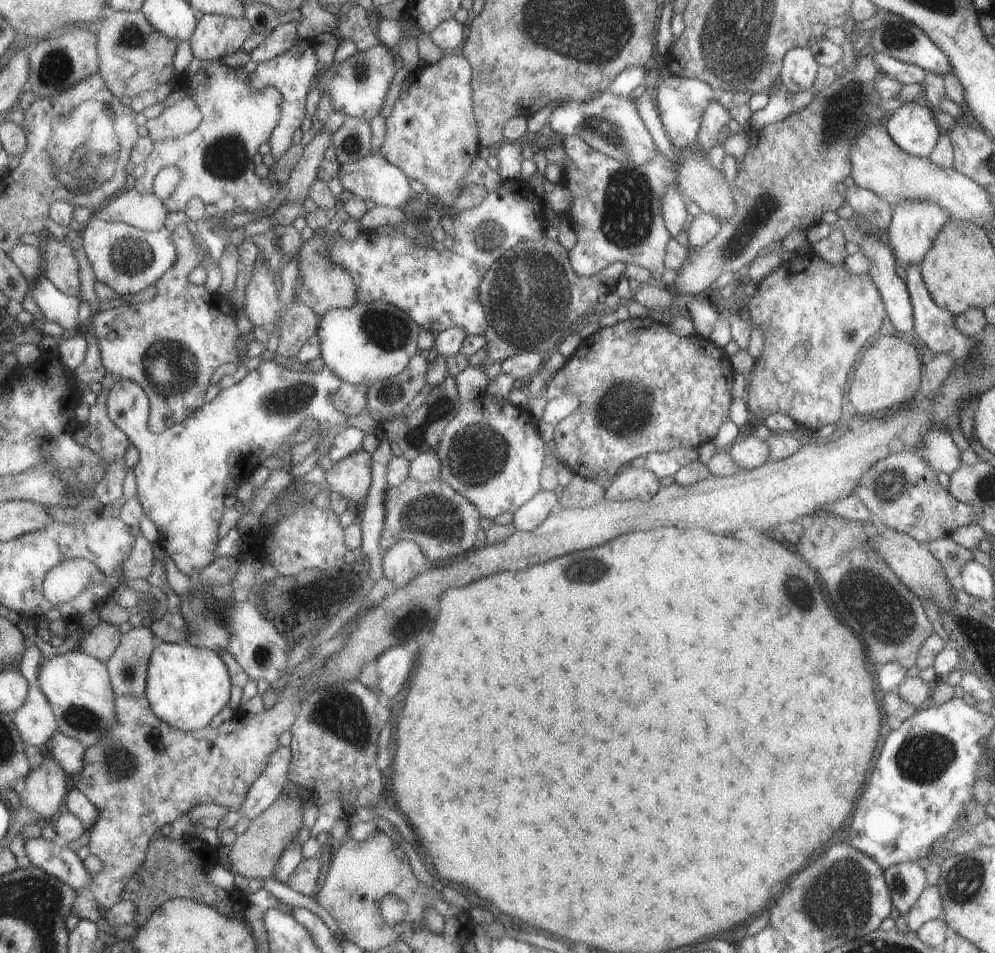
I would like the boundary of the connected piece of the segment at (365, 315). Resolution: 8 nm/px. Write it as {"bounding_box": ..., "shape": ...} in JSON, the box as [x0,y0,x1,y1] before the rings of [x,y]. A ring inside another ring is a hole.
{"bounding_box":[316,300,421,386],"shape":[[[375,300],[329,310],[319,318],[316,333],[321,340],[321,358],[325,365],[343,383],[357,386],[395,377],[405,370],[412,358],[421,352],[417,346],[421,330],[421,326],[405,310]]]}

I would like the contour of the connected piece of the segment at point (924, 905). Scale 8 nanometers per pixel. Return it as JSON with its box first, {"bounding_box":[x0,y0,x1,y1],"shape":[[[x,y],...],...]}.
{"bounding_box":[903,882,942,933],"shape":[[[930,882],[903,916],[907,930],[915,933],[918,928],[921,928],[922,924],[941,916],[941,914],[942,902],[937,884]]]}

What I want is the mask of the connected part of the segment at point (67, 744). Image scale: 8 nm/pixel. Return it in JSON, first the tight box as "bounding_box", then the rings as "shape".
{"bounding_box":[46,732,85,776],"shape":[[[61,732],[55,734],[46,749],[69,776],[79,774],[85,768],[85,746]]]}

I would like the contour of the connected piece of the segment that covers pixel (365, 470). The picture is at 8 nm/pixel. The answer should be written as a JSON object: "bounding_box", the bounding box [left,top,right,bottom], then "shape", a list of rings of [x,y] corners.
{"bounding_box":[325,448,372,507],"shape":[[[363,448],[332,465],[332,467],[325,472],[325,477],[330,489],[343,496],[349,505],[356,505],[357,507],[361,505],[363,507],[364,502],[369,496],[369,491],[372,488],[372,470],[372,454],[369,454],[369,452]]]}

